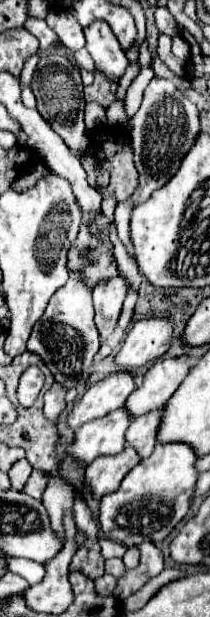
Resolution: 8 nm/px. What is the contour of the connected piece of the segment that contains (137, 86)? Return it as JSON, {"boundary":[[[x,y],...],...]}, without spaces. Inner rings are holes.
{"boundary":[[[147,38],[139,46],[139,62],[141,62],[141,72],[133,80],[127,89],[124,103],[125,110],[129,118],[132,118],[139,109],[145,88],[154,77],[153,70],[149,67],[149,50],[147,50]]]}

